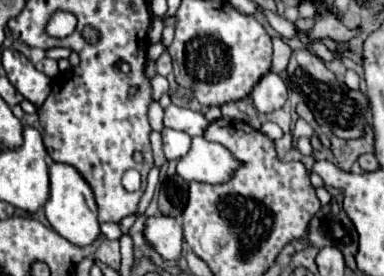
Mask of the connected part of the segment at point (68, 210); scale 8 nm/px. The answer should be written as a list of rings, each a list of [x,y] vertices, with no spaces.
[[[53,162],[49,166],[49,180],[51,180],[51,194],[47,204],[43,206],[45,216],[53,230],[77,246],[91,244],[99,234],[99,222],[97,222],[97,204],[95,196],[91,192],[91,186],[85,182],[85,178],[75,170],[71,164],[59,164]]]

